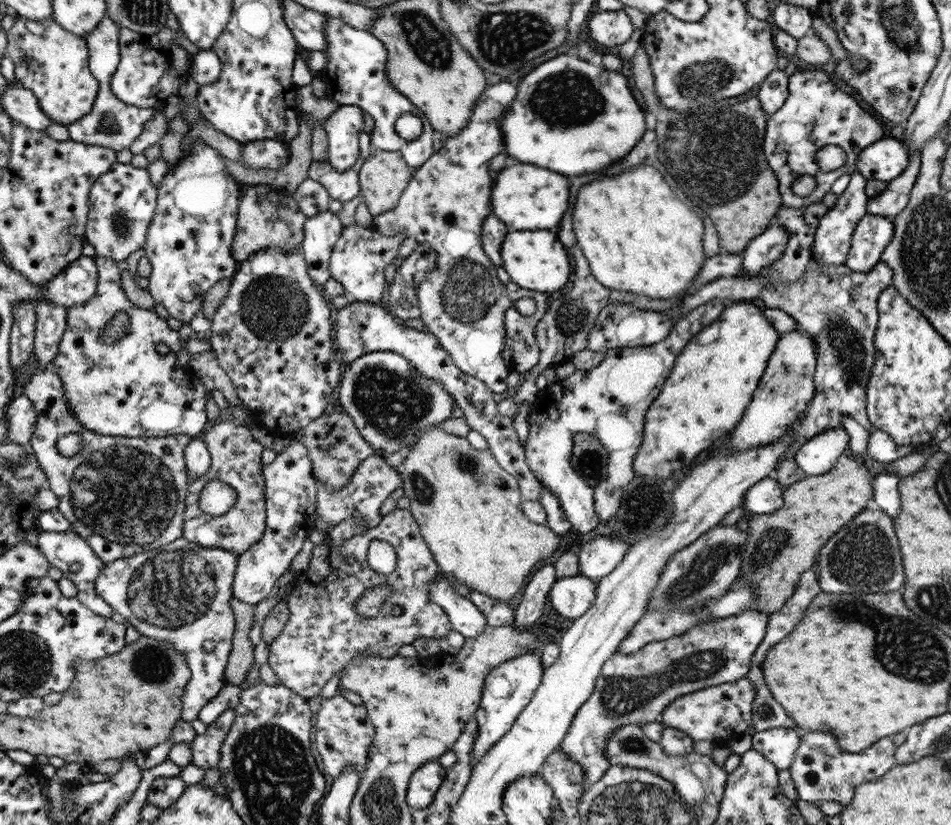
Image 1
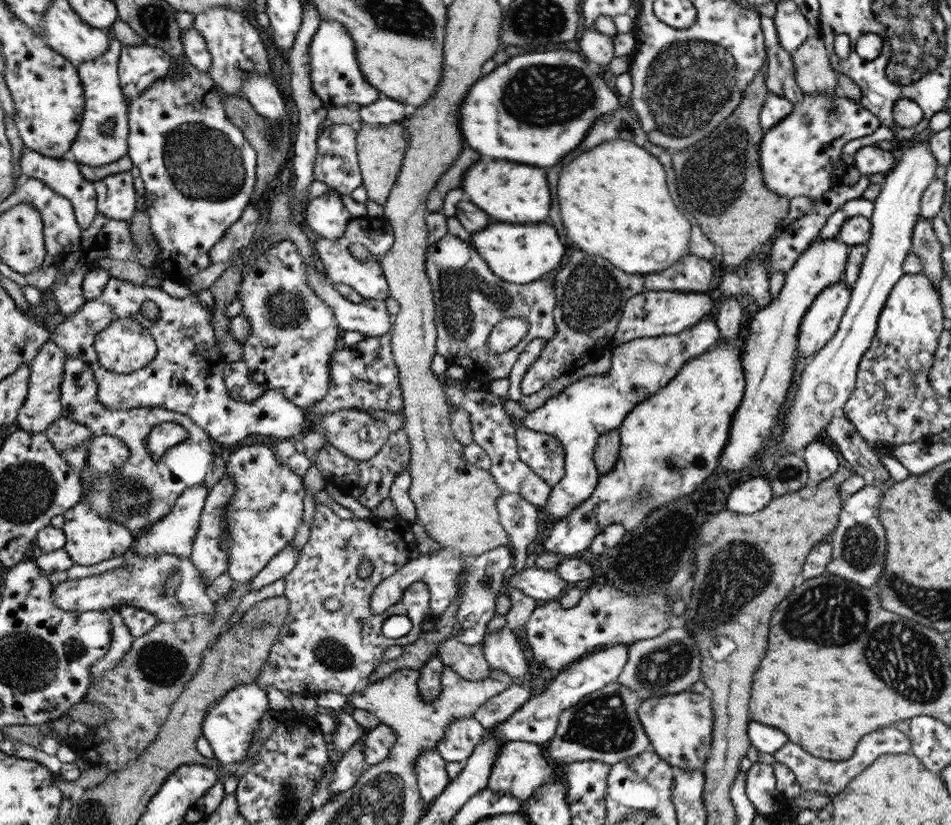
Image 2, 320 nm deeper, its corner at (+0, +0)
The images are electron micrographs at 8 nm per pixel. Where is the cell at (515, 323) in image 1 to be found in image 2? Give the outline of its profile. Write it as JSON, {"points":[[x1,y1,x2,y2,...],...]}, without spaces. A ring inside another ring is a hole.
{"points":[[446,234,427,249,427,276,434,287,436,302,436,326,438,327,438,352,447,360,447,364,464,368,465,372,474,372,478,380,506,380,511,374,515,362,519,360,519,354,525,346,538,338,546,341,555,336,555,316,557,296,552,281,546,279,530,282,528,284,514,284,505,282,496,276,495,272,488,268,482,257,469,243,460,240,456,236],[520,317,528,321,528,332,512,350,502,354,492,354,489,351,487,340,494,328,505,318]]}

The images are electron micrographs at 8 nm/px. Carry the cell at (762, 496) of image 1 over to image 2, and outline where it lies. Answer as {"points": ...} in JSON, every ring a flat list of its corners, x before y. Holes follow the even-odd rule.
{"points":[[754,477,734,487,727,497,727,510,737,514,753,514,774,498,771,484,764,477]]}

